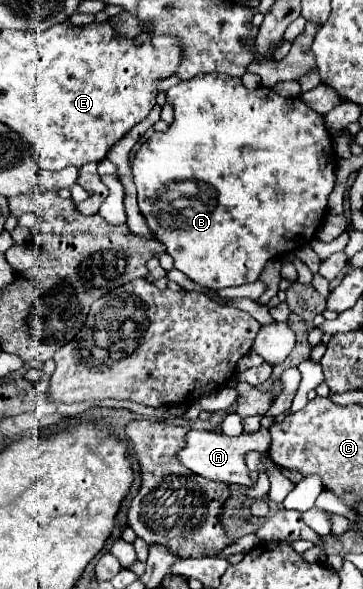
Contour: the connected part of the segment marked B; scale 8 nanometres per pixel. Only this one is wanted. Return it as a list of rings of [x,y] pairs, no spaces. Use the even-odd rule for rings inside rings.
[[[202,73],[190,81],[180,81],[176,87],[168,89],[168,101],[174,105],[174,121],[168,125],[166,131],[152,133],[152,137],[140,145],[140,149],[134,153],[134,159],[132,159],[132,173],[134,173],[134,183],[138,189],[140,213],[144,215],[148,229],[158,237],[158,241],[166,245],[166,253],[174,259],[174,267],[182,271],[184,275],[188,275],[192,281],[208,289],[224,289],[224,287],[254,283],[262,267],[266,265],[266,261],[280,259],[286,253],[292,253],[294,249],[300,249],[302,245],[310,243],[316,237],[316,231],[326,215],[328,195],[332,193],[332,187],[334,187],[336,159],[332,155],[332,141],[324,127],[324,119],[312,109],[308,109],[306,103],[302,103],[300,99],[280,97],[274,89],[268,89],[268,87],[258,87],[250,91],[242,85],[238,77],[226,77],[224,73]],[[182,181],[194,181],[198,191],[194,195],[178,193],[174,197],[174,207],[170,207],[170,185],[182,183]]]

